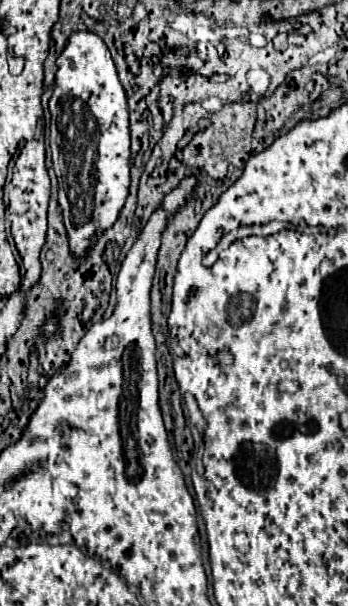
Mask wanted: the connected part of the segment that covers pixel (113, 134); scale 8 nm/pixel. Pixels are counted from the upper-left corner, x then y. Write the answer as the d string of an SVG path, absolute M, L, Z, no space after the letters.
M73 32L67 40L67 46L61 50L59 58L57 58L57 72L55 72L55 88L53 88L53 96L49 100L49 110L51 110L51 152L53 152L53 168L59 180L59 204L63 210L63 218L65 218L65 228L67 228L67 236L69 236L69 246L73 246L73 250L85 250L85 246L93 244L93 238L97 234L101 234L101 230L105 230L105 226L113 226L113 222L119 216L119 210L125 204L125 198L129 194L129 110L127 110L127 98L125 98L125 90L117 78L117 70L113 64L113 58L105 46L105 42L95 34L95 32Z

